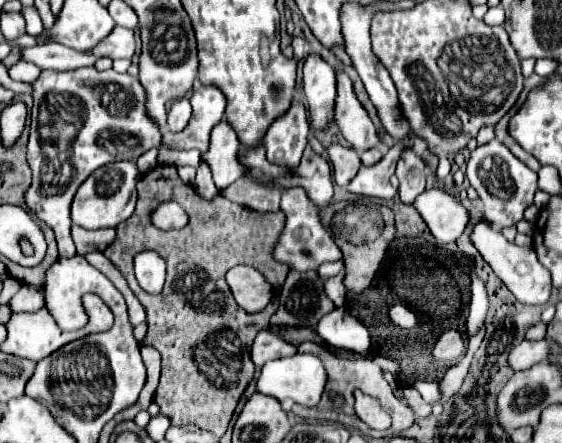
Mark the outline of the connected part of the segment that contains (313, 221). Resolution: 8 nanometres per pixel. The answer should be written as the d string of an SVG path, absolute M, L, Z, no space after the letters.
M300 187L284 189L282 191L282 211L286 213L286 229L282 231L276 243L276 249L274 249L274 257L278 261L288 263L292 269L298 269L298 271L310 271L310 269L318 269L322 263L338 261L342 257L340 247L334 243L332 235L326 231L326 227L320 221L316 203L310 201L304 189Z

